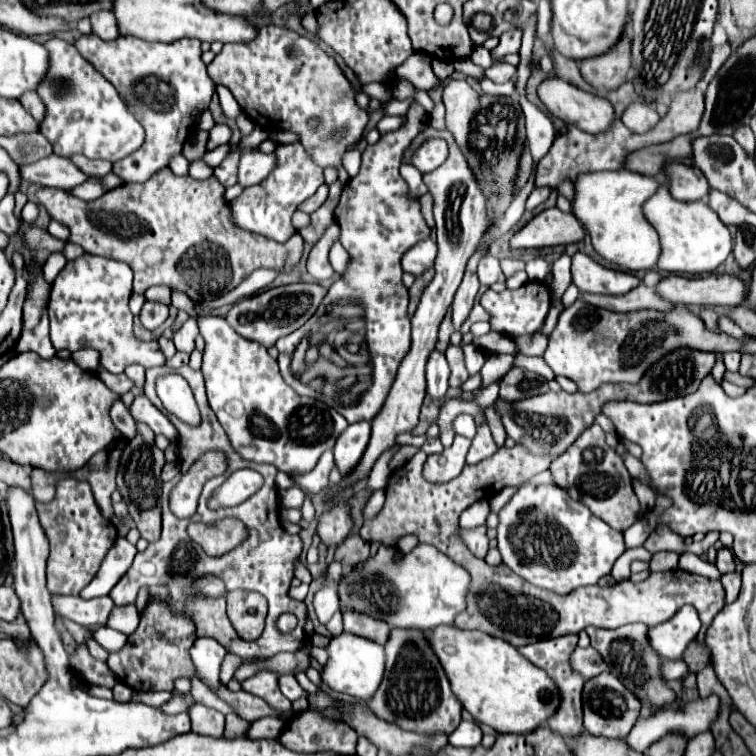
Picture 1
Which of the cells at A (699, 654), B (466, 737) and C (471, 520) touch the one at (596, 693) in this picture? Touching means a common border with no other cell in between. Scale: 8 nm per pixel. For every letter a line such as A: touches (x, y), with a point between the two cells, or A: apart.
A: apart
B: apart
C: apart

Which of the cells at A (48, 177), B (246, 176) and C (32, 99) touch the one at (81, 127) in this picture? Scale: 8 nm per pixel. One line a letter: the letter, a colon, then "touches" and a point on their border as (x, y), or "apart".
A: touches (61, 156)
B: apart
C: touches (45, 106)

